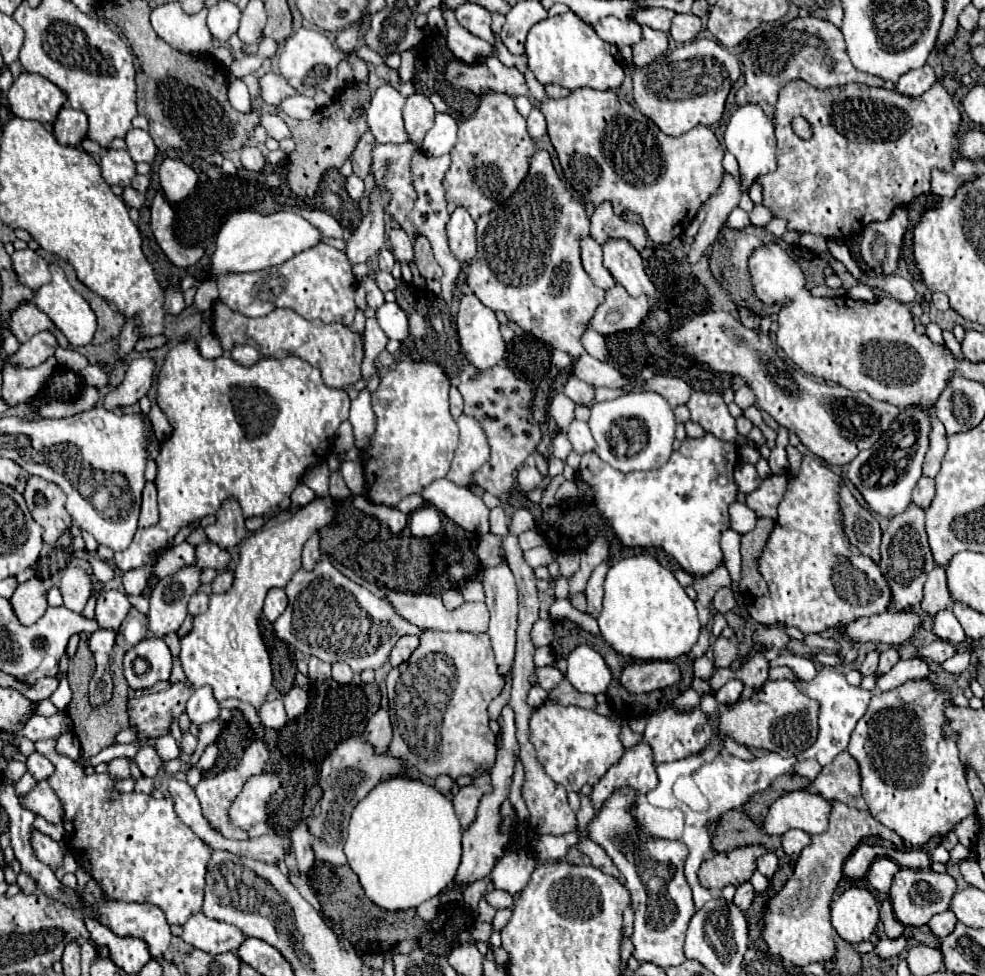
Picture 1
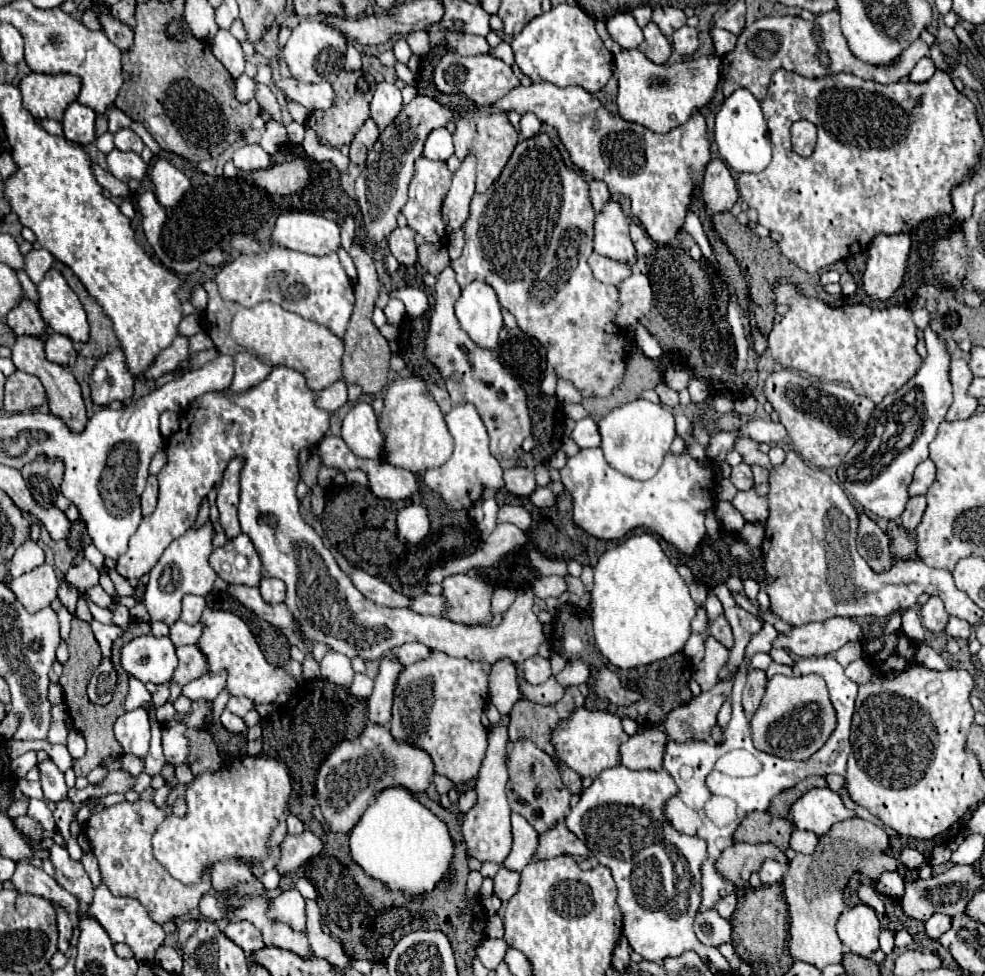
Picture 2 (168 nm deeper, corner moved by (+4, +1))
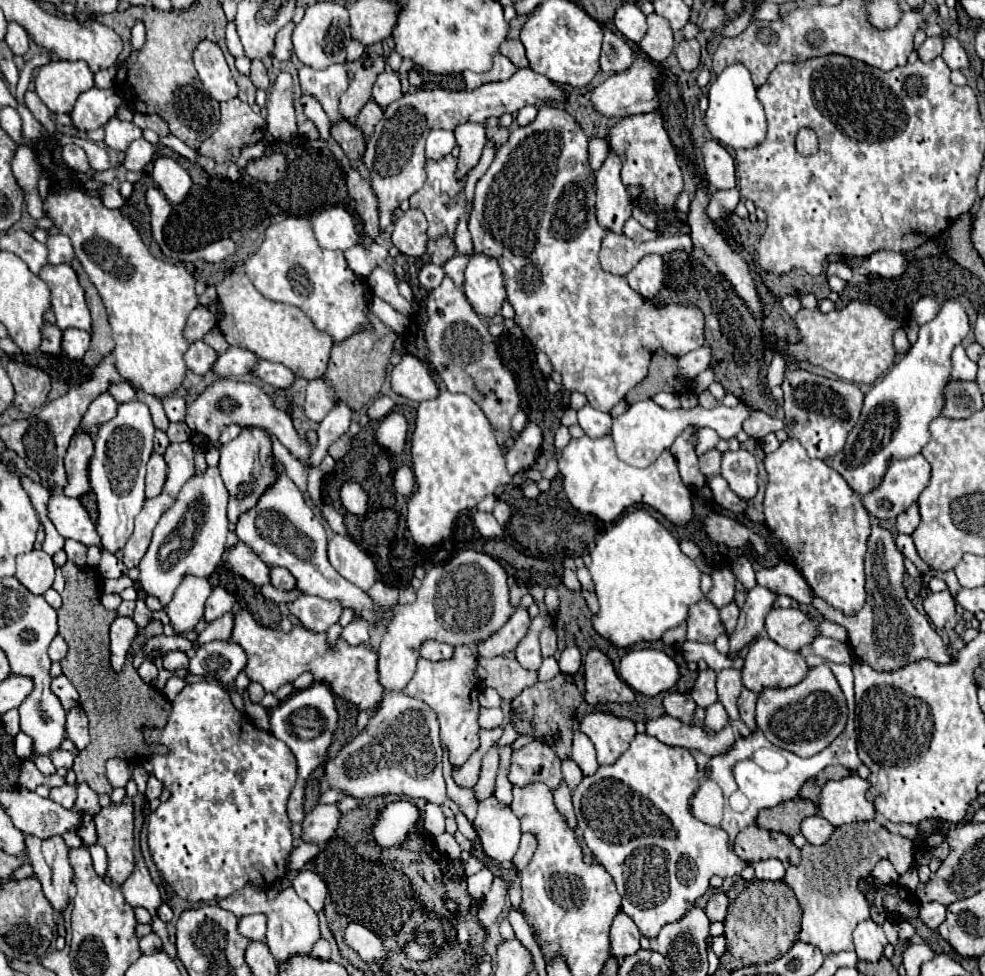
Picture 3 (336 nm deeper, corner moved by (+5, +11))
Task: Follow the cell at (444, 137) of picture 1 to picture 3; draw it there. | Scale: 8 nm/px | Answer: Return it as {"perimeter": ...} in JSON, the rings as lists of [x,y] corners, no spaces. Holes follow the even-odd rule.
{"perimeter":[[[433,130],[427,138],[427,158],[439,162],[455,148],[455,136],[451,130]]]}

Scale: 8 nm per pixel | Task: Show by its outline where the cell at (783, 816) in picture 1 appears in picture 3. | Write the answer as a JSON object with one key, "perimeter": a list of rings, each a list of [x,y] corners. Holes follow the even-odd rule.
{"perimeter":[[[857,774],[827,782],[821,790],[819,814],[825,816],[833,826],[873,820],[875,806],[873,800],[867,798],[869,788],[869,780],[863,780]]]}

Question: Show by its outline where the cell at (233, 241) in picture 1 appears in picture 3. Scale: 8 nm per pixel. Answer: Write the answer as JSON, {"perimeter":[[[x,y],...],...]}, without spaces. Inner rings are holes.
{"perimeter":[[[333,206],[317,216],[311,216],[311,224],[319,244],[327,250],[349,250],[359,242],[357,224],[341,206]]]}

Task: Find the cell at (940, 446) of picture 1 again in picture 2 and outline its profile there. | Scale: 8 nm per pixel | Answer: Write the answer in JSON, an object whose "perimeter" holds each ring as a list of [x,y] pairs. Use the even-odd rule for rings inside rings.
{"perimeter":[[[928,458],[924,460],[922,464],[918,464],[916,472],[914,472],[914,480],[910,484],[910,496],[916,496],[916,494],[926,494],[928,486],[934,482],[936,478],[936,466],[934,462]]]}

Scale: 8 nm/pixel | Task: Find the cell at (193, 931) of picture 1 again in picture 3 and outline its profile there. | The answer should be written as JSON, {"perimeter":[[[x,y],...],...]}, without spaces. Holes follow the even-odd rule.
{"perimeter":[[[249,914],[239,920],[239,932],[249,940],[265,940],[265,914]]]}

